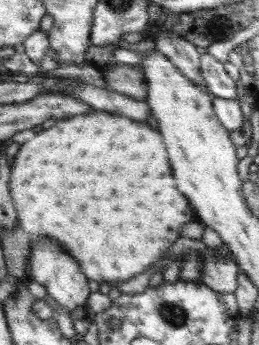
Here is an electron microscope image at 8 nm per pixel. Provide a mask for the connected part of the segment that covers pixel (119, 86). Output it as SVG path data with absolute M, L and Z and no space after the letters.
M118 64L111 66L109 70L100 68L100 72L105 79L107 90L125 93L128 97L137 100L144 100L147 97L147 83L145 83L143 71L139 71L137 66Z

